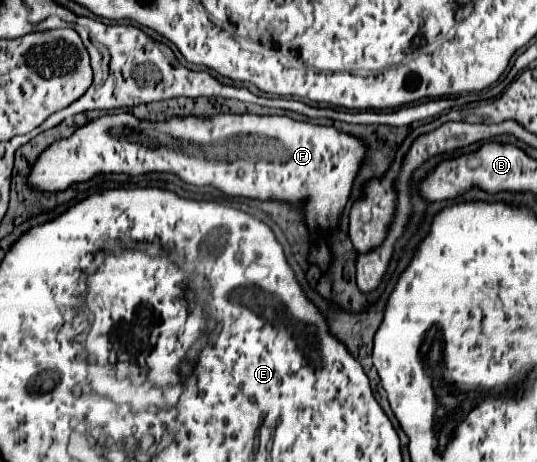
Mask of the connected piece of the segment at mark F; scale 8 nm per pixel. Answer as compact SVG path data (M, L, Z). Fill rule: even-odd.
M132 113L108 115L100 117L80 129L74 131L68 139L60 139L52 147L48 147L40 159L34 163L30 173L30 185L48 193L64 191L70 183L80 183L96 173L128 173L142 175L150 171L166 171L176 173L180 179L192 185L214 185L222 193L232 197L254 197L254 199L284 199L290 203L306 201L306 223L312 233L322 227L324 231L336 227L338 217L348 201L350 187L358 167L366 155L366 147L360 139L340 133L334 127L322 127L312 123L292 121L290 117L280 115L216 115L208 119L200 117L172 117L164 123L138 121Z

